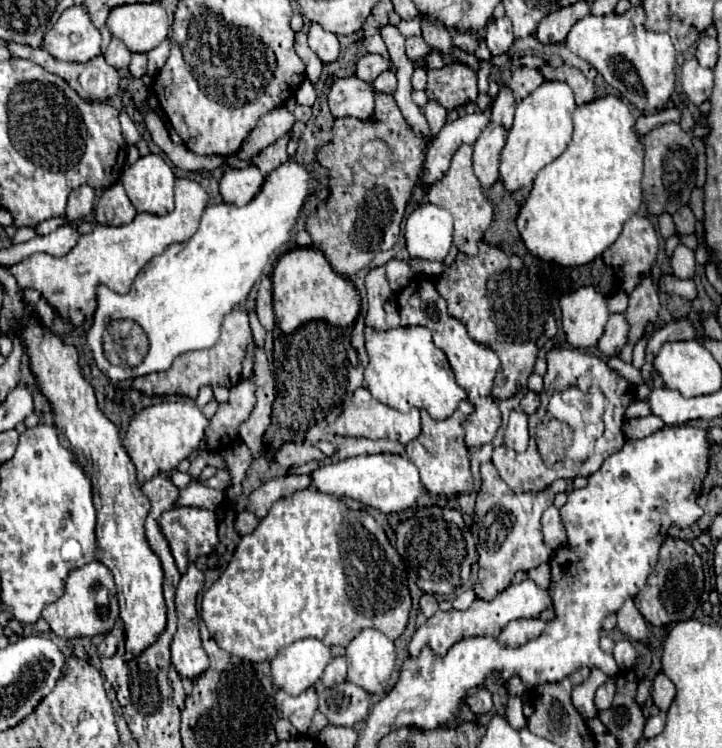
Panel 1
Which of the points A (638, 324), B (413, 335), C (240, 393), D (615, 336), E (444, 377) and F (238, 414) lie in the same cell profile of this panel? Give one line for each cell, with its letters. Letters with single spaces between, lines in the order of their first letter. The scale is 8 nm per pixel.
A
B E
C F
D

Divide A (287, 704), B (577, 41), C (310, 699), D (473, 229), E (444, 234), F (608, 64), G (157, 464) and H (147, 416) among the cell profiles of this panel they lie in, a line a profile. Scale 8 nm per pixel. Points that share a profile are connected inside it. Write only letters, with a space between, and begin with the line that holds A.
A C
B F
D
E
G H

